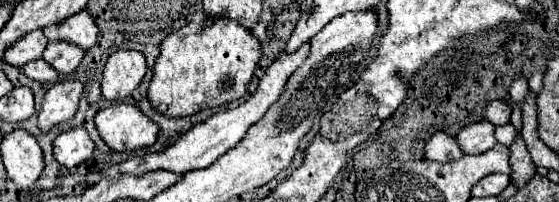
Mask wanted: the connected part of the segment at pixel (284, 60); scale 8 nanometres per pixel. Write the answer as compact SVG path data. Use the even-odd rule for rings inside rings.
M304 43L302 47L298 47L296 53L282 53L270 67L268 71L264 73L264 77L260 79L258 83L258 89L256 93L242 105L234 107L234 109L228 109L228 111L218 111L214 113L210 119L206 119L204 123L198 123L194 125L188 133L184 133L174 145L166 147L164 151L160 153L150 153L150 155L138 155L138 157L132 157L128 161L122 161L118 165L112 165L110 169L102 171L104 175L120 175L120 173L132 173L132 175L142 175L144 171L156 171L156 169L168 169L168 171L174 171L174 173L188 173L188 171L194 171L194 169L204 169L208 165L212 165L218 157L222 157L228 149L232 149L240 139L242 135L254 125L258 123L264 113L268 111L268 107L278 99L278 95L284 91L286 87L286 79L290 79L290 75L304 63L306 55L310 51L310 43Z

